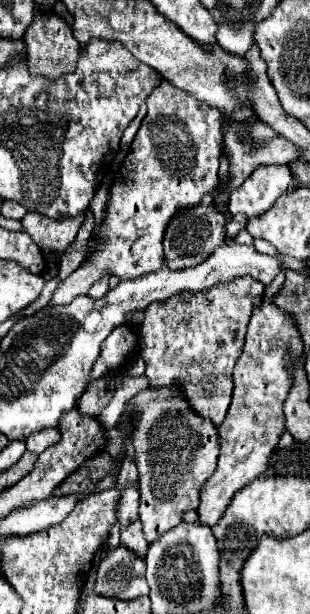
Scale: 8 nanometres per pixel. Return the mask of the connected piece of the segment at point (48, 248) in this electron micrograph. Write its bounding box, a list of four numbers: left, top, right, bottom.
[22,212,84,254]

